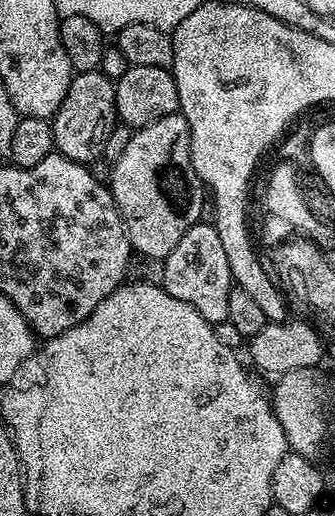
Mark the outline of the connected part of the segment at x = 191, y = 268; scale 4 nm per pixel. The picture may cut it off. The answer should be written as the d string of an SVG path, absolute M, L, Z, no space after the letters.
M200 220L181 236L173 252L163 259L164 280L162 288L169 296L189 304L189 308L197 308L201 316L212 324L225 322L229 316L229 292L233 288L229 260L221 248L221 236L217 236L217 228L210 221Z

